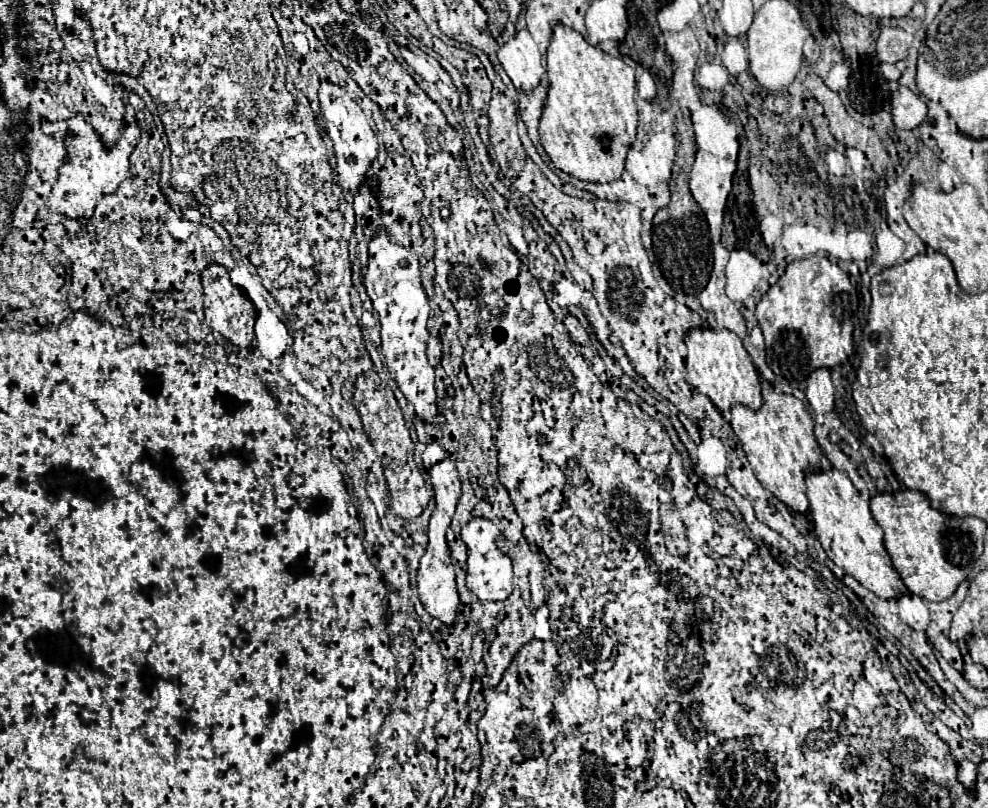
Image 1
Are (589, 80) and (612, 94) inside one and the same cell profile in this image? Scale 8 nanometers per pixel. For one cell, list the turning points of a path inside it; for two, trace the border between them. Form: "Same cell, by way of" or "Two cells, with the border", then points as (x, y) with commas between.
Same cell, by way of (599, 87)

